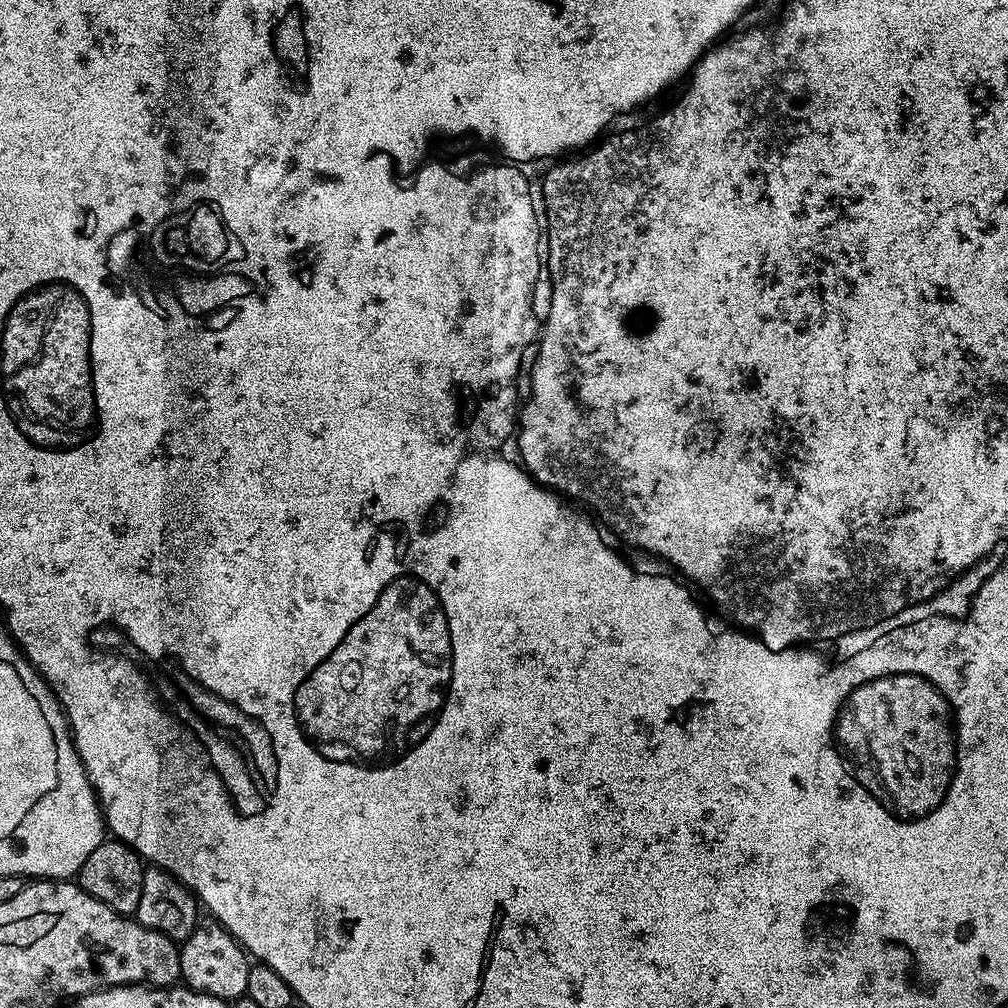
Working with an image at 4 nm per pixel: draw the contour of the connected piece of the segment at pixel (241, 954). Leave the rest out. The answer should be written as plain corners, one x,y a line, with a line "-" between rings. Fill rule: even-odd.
215,922
197,923
195,930
179,945
180,980
195,992
205,992
219,1000
235,1002
248,990
250,957
240,943

